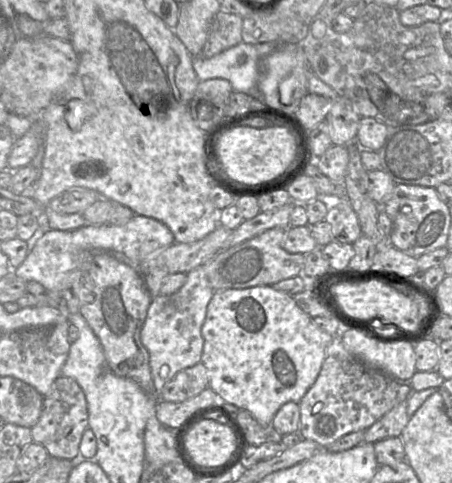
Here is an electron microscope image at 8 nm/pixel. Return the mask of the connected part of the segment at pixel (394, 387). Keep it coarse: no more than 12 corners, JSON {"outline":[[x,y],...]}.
{"outline":[[335,335],[299,402],[303,439],[365,431],[413,392]]}

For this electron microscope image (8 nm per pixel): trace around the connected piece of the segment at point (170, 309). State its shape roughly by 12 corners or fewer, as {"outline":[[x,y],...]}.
{"outline":[[205,264],[152,299],[140,340],[155,393],[201,363]]}

